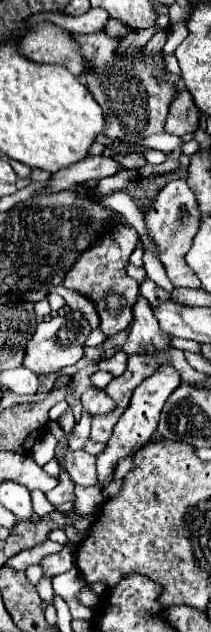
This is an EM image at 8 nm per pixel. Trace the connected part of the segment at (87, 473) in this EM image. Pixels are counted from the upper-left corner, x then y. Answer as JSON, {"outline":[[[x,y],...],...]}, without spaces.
{"outline":[[[66,451],[64,463],[62,463],[70,475],[70,479],[76,485],[96,485],[96,457],[86,451]]]}

